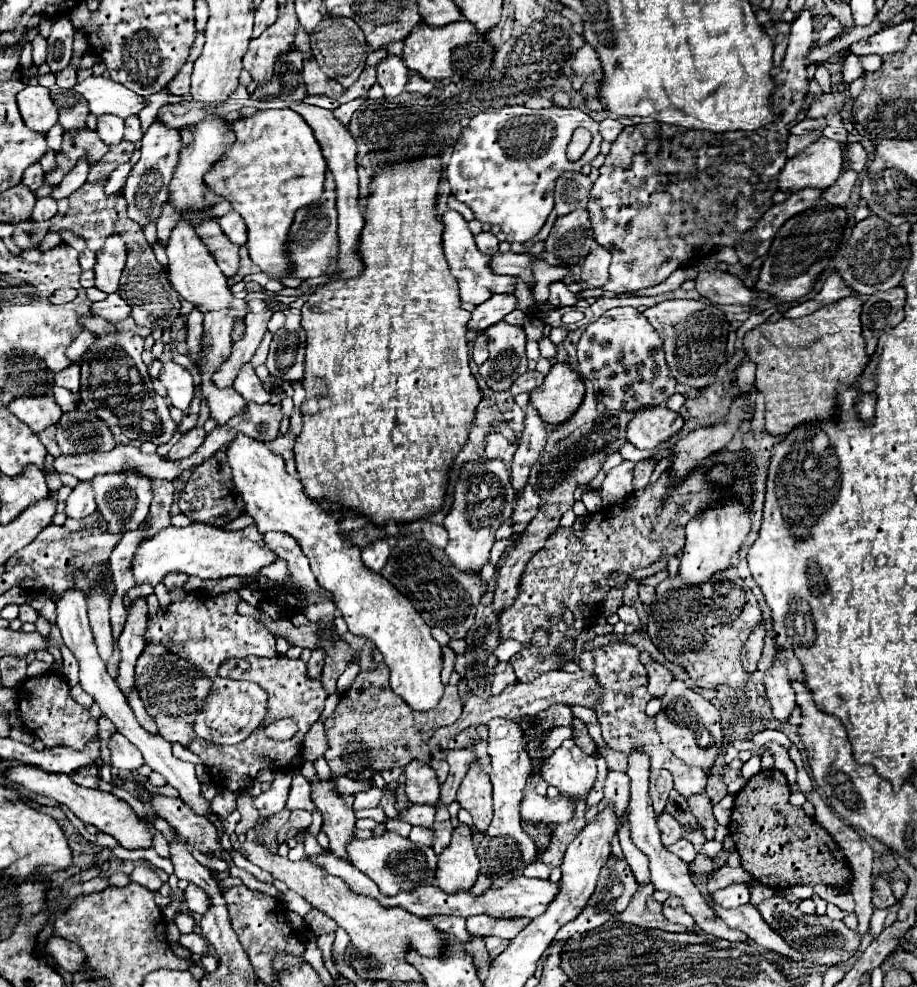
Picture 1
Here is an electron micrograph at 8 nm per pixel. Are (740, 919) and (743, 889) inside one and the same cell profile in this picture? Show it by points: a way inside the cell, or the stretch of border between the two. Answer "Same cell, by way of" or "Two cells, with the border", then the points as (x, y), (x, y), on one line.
Two cells, with the border (709, 898), (711, 898), (715, 903), (722, 905), (725, 909), (739, 909), (749, 904)

